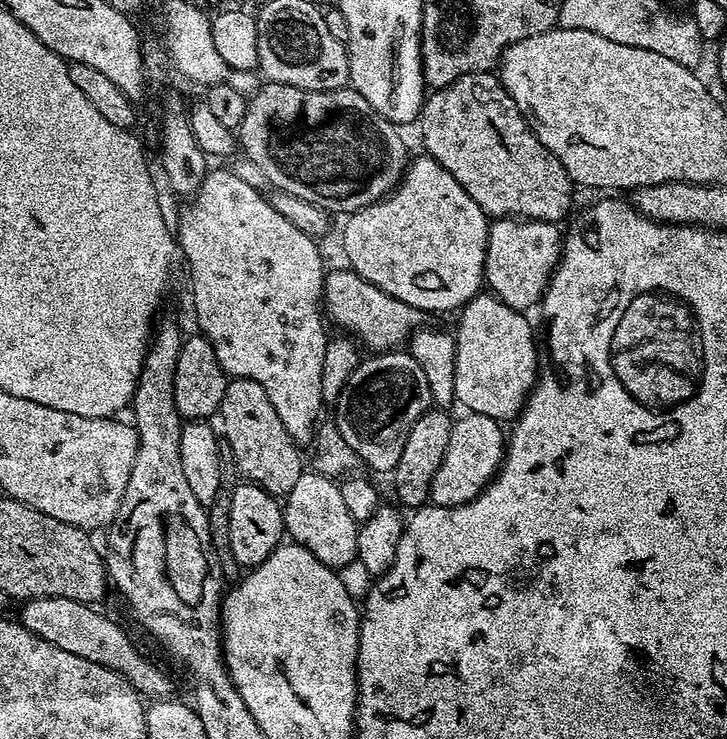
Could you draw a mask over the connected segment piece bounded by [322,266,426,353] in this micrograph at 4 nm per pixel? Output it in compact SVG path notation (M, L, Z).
M341 266L337 272L329 271L324 277L323 307L329 321L337 324L337 329L358 338L365 349L373 353L391 352L399 349L411 337L414 330L426 320L425 313L411 308L406 302L383 292L378 286L366 282L358 273Z

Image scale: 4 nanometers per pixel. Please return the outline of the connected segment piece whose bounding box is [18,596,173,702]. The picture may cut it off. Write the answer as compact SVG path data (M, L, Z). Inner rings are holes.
M47 596L23 601L19 608L19 622L26 630L30 630L30 634L38 634L38 638L46 638L46 642L70 654L78 654L78 658L86 658L86 662L98 662L98 666L114 670L126 682L130 682L130 686L141 697L155 702L173 695L171 678L158 665L151 664L132 645L131 634L118 621L103 616L99 607L74 602L74 598Z

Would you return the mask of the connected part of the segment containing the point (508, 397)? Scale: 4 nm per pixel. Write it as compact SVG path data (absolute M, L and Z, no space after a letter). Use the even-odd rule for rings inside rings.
M484 290L463 308L459 309L460 325L454 328L456 357L454 358L455 403L465 404L468 412L486 414L501 422L515 421L520 415L528 395L536 384L536 340L532 337L532 324L523 311L511 308Z

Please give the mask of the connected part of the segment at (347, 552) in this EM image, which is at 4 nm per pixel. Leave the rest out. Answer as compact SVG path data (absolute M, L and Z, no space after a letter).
M306 470L294 482L294 490L290 490L282 504L284 510L284 531L295 543L302 545L318 562L328 568L337 570L347 566L352 560L357 559L356 543L358 542L358 522L354 514L350 514L346 501L342 499L340 484L331 476L323 476L317 472Z

